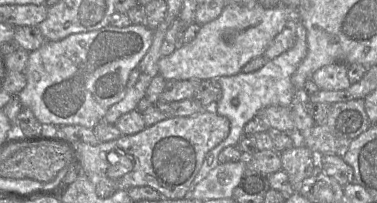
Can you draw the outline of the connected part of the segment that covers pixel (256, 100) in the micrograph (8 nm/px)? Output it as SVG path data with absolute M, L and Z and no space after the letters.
M301 21L297 22L297 41L288 51L278 57L268 60L263 67L251 73L238 73L232 76L224 76L217 79L221 87L222 95L214 105L214 111L230 121L228 137L212 149L205 157L204 162L193 180L193 187L207 177L209 172L220 163L220 152L229 146L237 146L244 135L245 125L269 106L291 107L295 101L295 88L291 78L298 66L307 55L307 32Z

